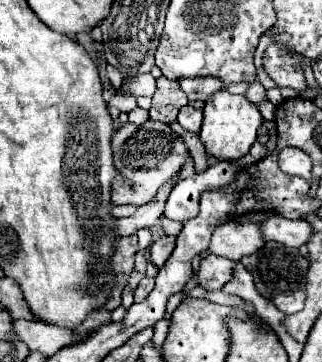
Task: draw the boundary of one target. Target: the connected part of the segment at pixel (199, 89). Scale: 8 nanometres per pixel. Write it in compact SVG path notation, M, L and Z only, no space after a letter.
M203 76L203 78L183 78L181 82L183 92L189 96L189 100L203 100L207 102L215 92L223 88L223 82L213 76Z

